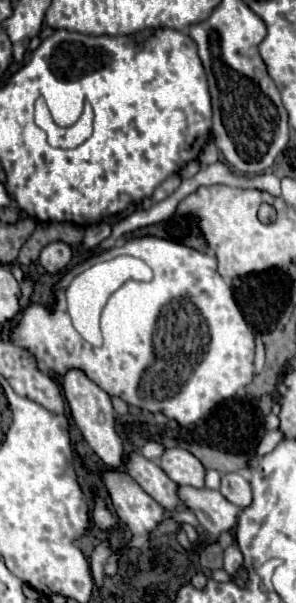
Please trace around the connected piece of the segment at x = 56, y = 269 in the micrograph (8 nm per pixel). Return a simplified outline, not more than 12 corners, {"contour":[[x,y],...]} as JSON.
{"contour":[[64,242],[48,244],[40,264],[48,274],[62,274],[72,260]]}

